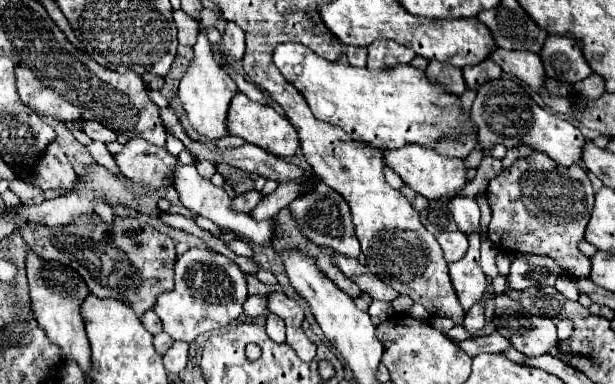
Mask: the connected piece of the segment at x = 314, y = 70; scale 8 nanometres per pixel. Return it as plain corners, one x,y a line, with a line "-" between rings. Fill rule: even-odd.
295,42
279,44
273,52
273,62
283,78
303,94
317,120
339,126
351,140
365,142
373,148
403,148
405,144
435,148
447,136
477,132
471,114
461,108
459,96
431,82
419,68
399,66
371,72
369,68
329,62

